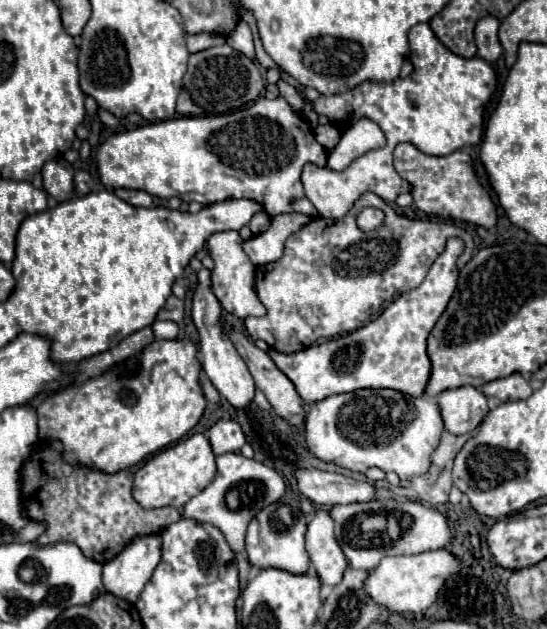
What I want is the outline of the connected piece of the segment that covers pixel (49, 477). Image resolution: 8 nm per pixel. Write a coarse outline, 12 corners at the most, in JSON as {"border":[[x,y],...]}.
{"border":[[39,442],[21,478],[37,542],[101,564],[181,518],[141,508],[131,470],[73,468]]}

